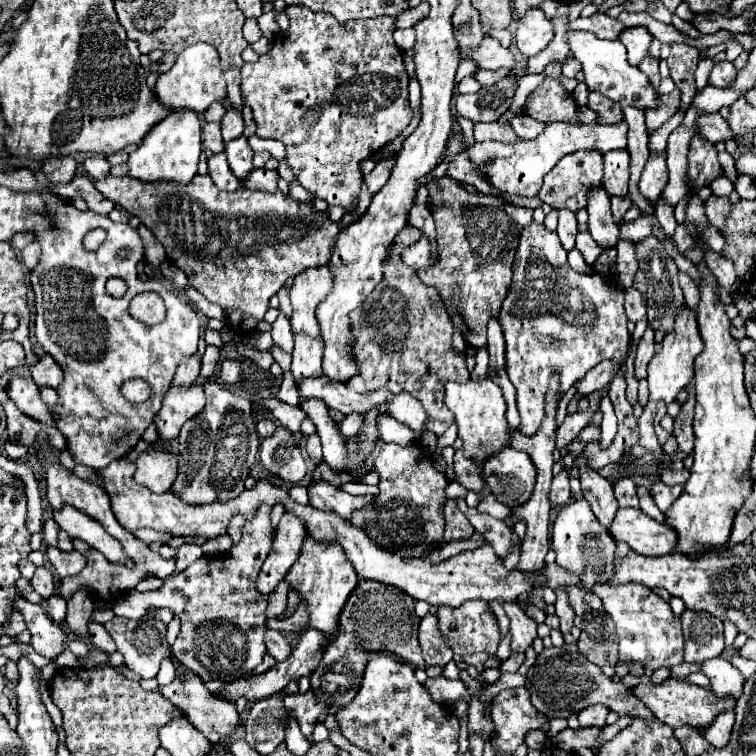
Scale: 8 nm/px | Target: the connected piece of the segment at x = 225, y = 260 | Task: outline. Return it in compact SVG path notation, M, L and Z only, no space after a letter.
M196 174L188 184L140 182L128 176L108 176L104 180L96 180L96 188L106 198L116 202L118 208L140 218L140 222L154 232L154 236L166 248L168 260L174 262L188 276L190 286L194 286L204 298L224 310L226 324L236 336L252 336L256 332L254 328L270 308L270 298L282 288L286 278L292 278L312 266L324 266L330 260L330 252L342 230L338 222L332 222L326 212L318 212L310 202L298 202L292 196L282 194L280 190L272 194L246 188L240 188L236 192L222 192L214 186L208 174Z

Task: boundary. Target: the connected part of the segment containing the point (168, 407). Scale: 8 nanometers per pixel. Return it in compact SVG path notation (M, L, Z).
M192 384L188 388L172 386L164 398L162 410L154 420L160 438L174 440L182 424L194 418L194 414L202 412L204 404L206 404L206 396L200 384Z

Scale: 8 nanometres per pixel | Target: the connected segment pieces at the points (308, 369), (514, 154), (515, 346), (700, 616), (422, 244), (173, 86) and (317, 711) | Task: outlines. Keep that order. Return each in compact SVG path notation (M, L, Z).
M294 334L294 352L292 352L292 374L300 382L304 378L322 376L322 338Z
M554 122L544 128L544 132L534 142L522 142L518 140L514 146L500 146L500 142L476 142L474 146L468 146L464 152L468 154L470 162L474 162L480 170L480 176L490 182L496 190L518 194L518 196L538 196L538 190L542 188L544 176L554 168L554 164L574 150L598 150L598 152L610 152L610 150L626 150L626 122L614 124L614 126L598 126L598 124L564 124Z
M532 222L520 236L520 246L514 256L514 278L508 296L502 304L500 324L506 338L506 372L518 394L518 412L522 418L520 432L536 434L544 418L544 396L550 376L558 372L560 386L566 392L574 382L582 380L590 368L600 364L606 354L626 352L630 334L624 314L624 292L600 274L580 274L568 266L566 250L562 250L556 232L548 232L544 224Z
M686 610L681 615L686 662L702 662L716 658L724 650L724 626L722 620L708 612Z
M422 236L416 244L404 248L402 260L404 260L404 264L408 264L410 268L430 266L430 244L428 244L428 240Z
M206 44L188 46L186 50L182 50L178 54L178 60L170 68L170 72L166 72L158 78L154 90L158 94L158 100L164 106L174 106L174 108L184 106L184 108L192 108L198 114L202 114L212 102L226 98L226 82L224 82L224 74L220 68L218 50L214 50L214 46L206 46Z
M308 690L306 694L296 694L296 696L284 696L286 710L294 712L296 720L300 722L300 728L304 730L304 736L310 736L314 730L316 720L328 712L328 704L320 702L314 694L314 690Z

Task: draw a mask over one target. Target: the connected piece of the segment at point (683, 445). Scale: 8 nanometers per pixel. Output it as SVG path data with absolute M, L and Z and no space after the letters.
M694 380L688 382L688 400L682 404L680 414L674 420L674 436L678 440L678 446L684 454L690 454L694 448L694 430L692 430L692 418L694 418L694 404L696 404L696 394L694 394Z

